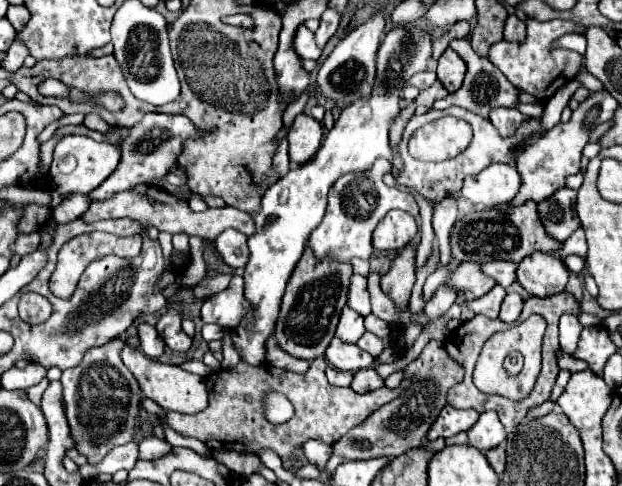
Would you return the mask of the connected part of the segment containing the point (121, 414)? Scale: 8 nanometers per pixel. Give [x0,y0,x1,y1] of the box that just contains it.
[61,340,141,464]

